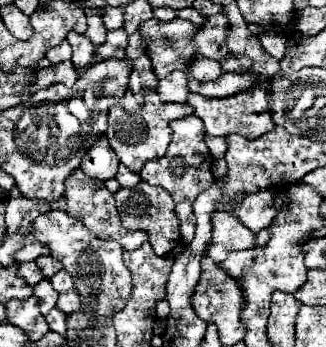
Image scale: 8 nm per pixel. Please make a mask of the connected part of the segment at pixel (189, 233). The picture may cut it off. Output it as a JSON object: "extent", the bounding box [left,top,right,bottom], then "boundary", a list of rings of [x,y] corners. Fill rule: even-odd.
{"extent":[141,116,215,244],"boundary":[[[185,116],[181,120],[173,120],[171,122],[171,130],[173,130],[173,140],[167,148],[167,154],[159,160],[149,160],[143,170],[141,170],[141,178],[153,186],[163,186],[167,192],[171,192],[173,200],[175,200],[175,214],[179,218],[179,226],[181,226],[181,236],[183,236],[183,244],[189,244],[195,236],[195,216],[193,216],[193,202],[195,198],[209,186],[213,186],[215,178],[211,174],[211,166],[213,166],[213,158],[207,150],[205,144],[205,130],[203,130],[203,122],[197,116]]]}

